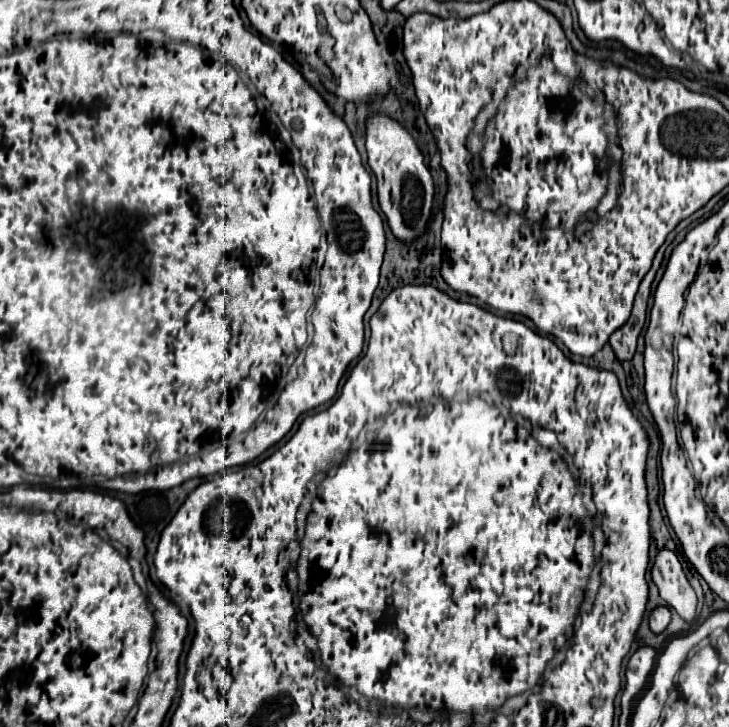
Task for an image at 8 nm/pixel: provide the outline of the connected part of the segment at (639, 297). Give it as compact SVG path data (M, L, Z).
M660 258L654 260L652 270L644 276L644 280L640 284L640 290L636 294L630 320L620 330L616 330L610 336L610 346L612 346L612 350L614 350L614 354L616 354L616 358L620 362L634 358L636 344L638 344L638 336L640 336L640 332L644 328L644 322L646 322L646 300L650 296L650 286L652 286L652 280L654 280L654 272L658 268L658 262L660 262Z

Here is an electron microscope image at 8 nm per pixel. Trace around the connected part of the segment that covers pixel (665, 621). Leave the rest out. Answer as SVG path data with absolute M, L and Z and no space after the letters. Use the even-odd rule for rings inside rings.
M658 606L652 614L650 614L650 630L654 632L654 634L660 634L660 632L664 632L666 628L668 628L668 624L670 624L670 610L666 608L666 606Z

